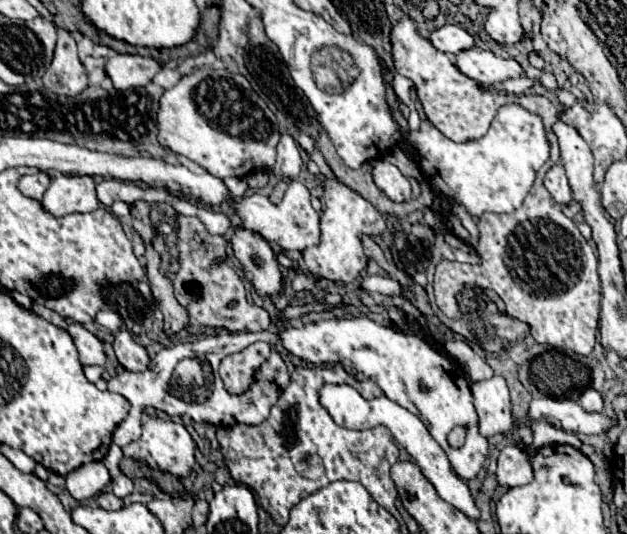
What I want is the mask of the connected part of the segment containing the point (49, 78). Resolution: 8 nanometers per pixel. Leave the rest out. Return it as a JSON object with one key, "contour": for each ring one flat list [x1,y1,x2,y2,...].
{"contour":[[59,29,55,55,43,75,43,85,53,93,67,97,75,97,87,87,87,73,77,57,77,45,65,29]]}

